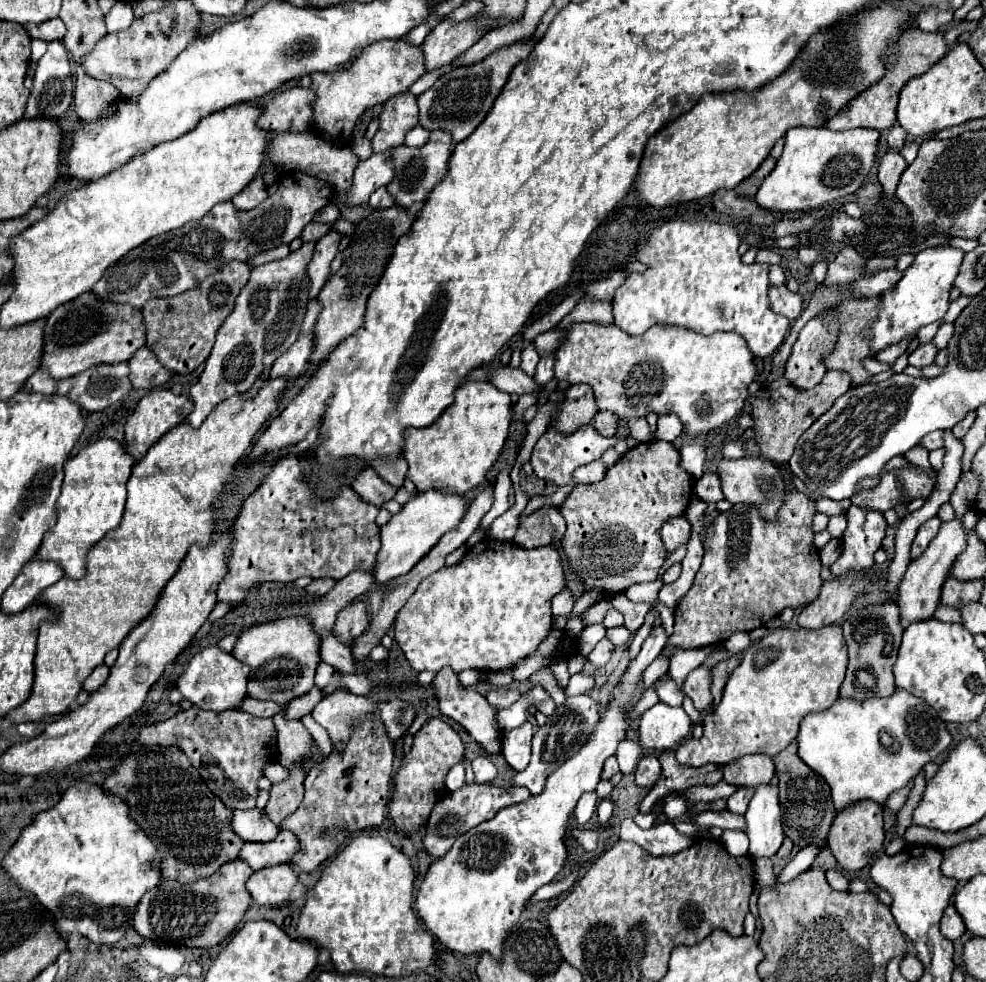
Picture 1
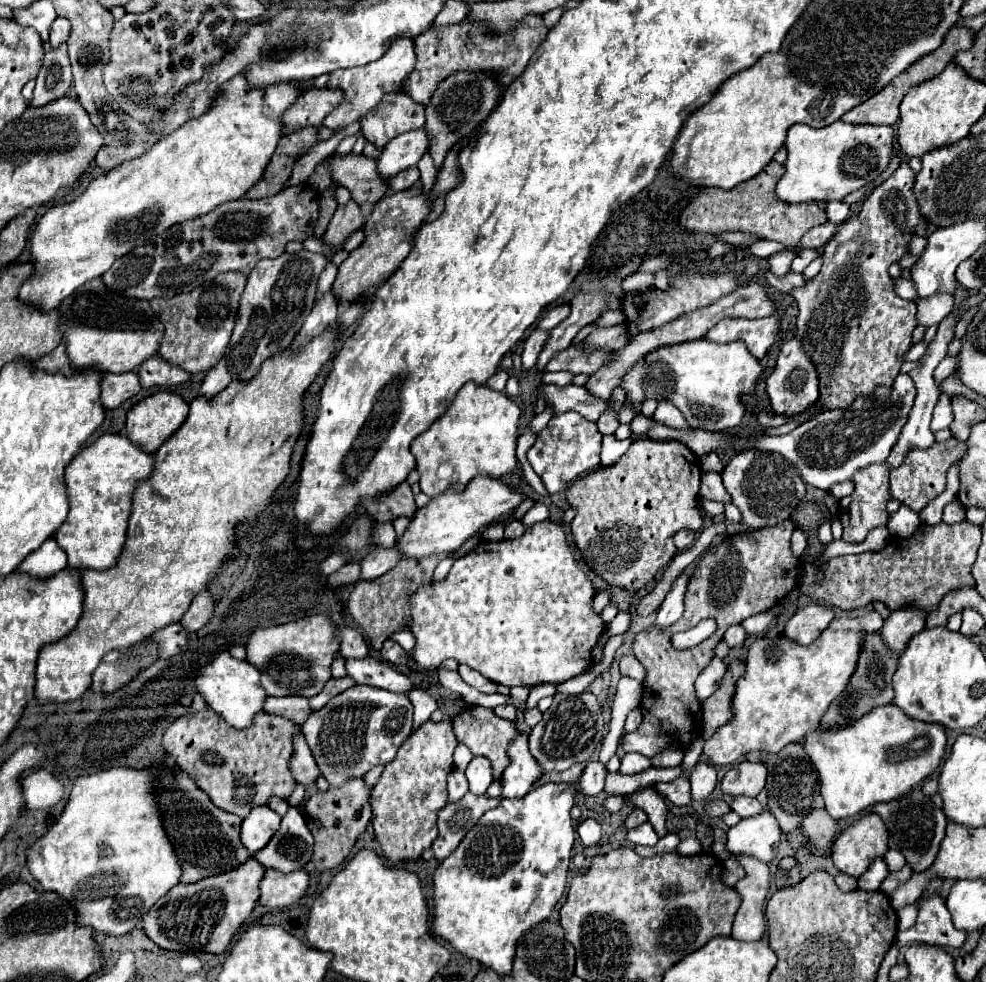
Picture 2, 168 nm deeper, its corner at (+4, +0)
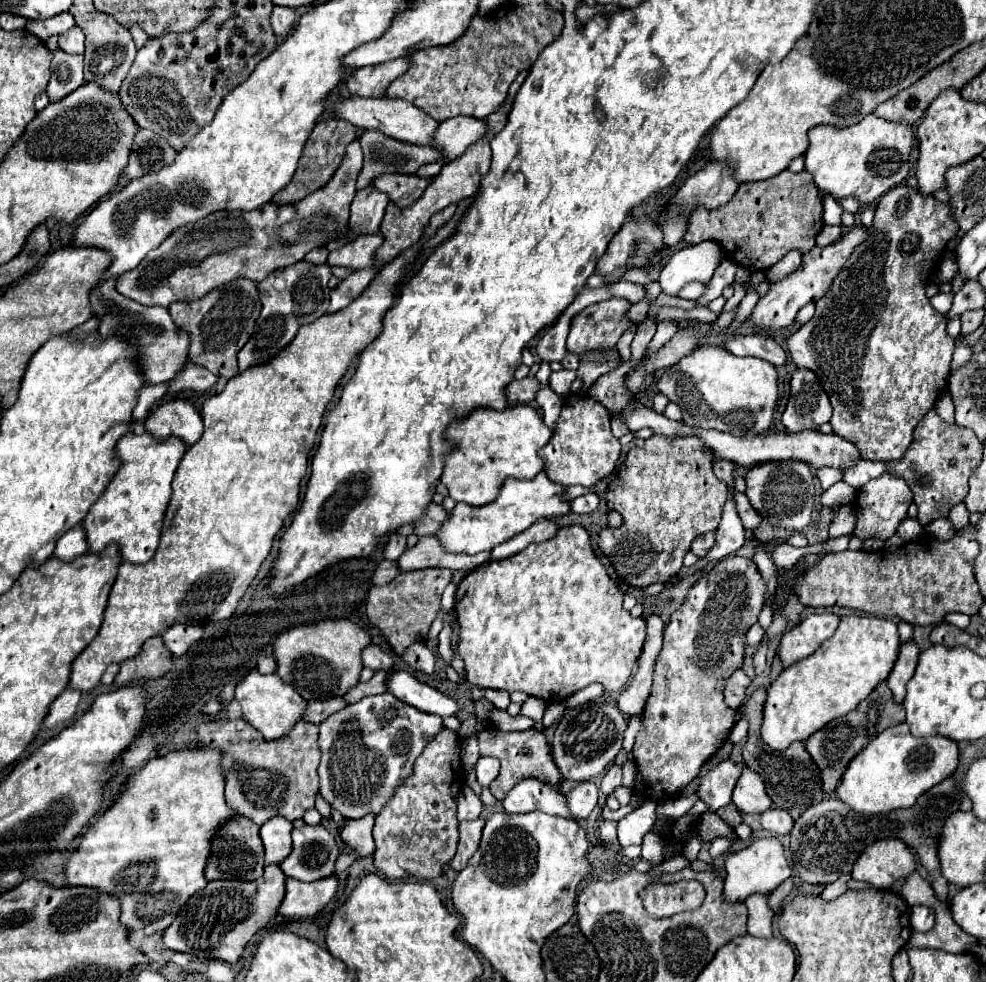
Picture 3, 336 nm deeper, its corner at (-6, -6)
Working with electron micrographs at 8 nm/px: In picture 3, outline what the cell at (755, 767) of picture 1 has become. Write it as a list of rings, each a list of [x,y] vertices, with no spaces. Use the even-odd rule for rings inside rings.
[[[744,768],[742,776],[738,778],[732,802],[738,806],[740,812],[750,812],[750,814],[760,814],[762,810],[768,810],[772,806],[762,776],[750,768]]]

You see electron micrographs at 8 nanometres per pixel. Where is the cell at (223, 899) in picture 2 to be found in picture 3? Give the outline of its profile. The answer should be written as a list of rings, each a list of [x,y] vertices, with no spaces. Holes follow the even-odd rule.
[[[272,864],[264,868],[264,876],[252,882],[218,880],[196,892],[176,914],[174,922],[164,930],[162,942],[166,948],[202,958],[218,958],[236,964],[250,938],[262,930],[278,912],[284,898],[284,872]]]

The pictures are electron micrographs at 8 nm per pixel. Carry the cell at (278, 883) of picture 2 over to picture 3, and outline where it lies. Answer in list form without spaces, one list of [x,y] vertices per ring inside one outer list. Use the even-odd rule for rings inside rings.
[[[328,876],[316,882],[300,882],[296,878],[286,878],[286,896],[280,904],[278,914],[282,916],[314,916],[320,912],[336,894],[338,880],[336,876]]]

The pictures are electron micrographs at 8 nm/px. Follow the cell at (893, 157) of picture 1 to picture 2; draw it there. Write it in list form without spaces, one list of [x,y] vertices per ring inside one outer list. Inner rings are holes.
[[[902,162],[888,180],[876,186],[864,200],[860,214],[854,220],[840,224],[834,238],[824,246],[824,264],[818,276],[806,282],[802,288],[794,290],[794,298],[800,310],[796,318],[796,338],[802,342],[804,352],[816,366],[820,380],[820,397],[816,402],[818,410],[848,408],[858,396],[872,396],[876,386],[890,388],[890,384],[894,384],[894,376],[900,374],[904,354],[912,346],[912,332],[918,326],[916,304],[896,296],[894,280],[890,278],[888,268],[908,254],[908,244],[922,220],[916,196],[912,192],[914,176],[916,174],[910,170],[910,166]]]

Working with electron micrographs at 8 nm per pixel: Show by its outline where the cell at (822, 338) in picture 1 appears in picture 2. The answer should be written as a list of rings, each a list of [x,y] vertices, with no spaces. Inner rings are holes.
[[[792,338],[792,340],[784,342],[784,346],[780,350],[780,356],[778,356],[776,370],[770,374],[766,390],[768,390],[770,406],[772,406],[774,414],[794,416],[794,414],[804,412],[808,406],[816,404],[816,400],[818,400],[818,376],[816,376],[816,368],[812,366],[810,358],[802,350],[802,344],[798,342],[798,338]]]

